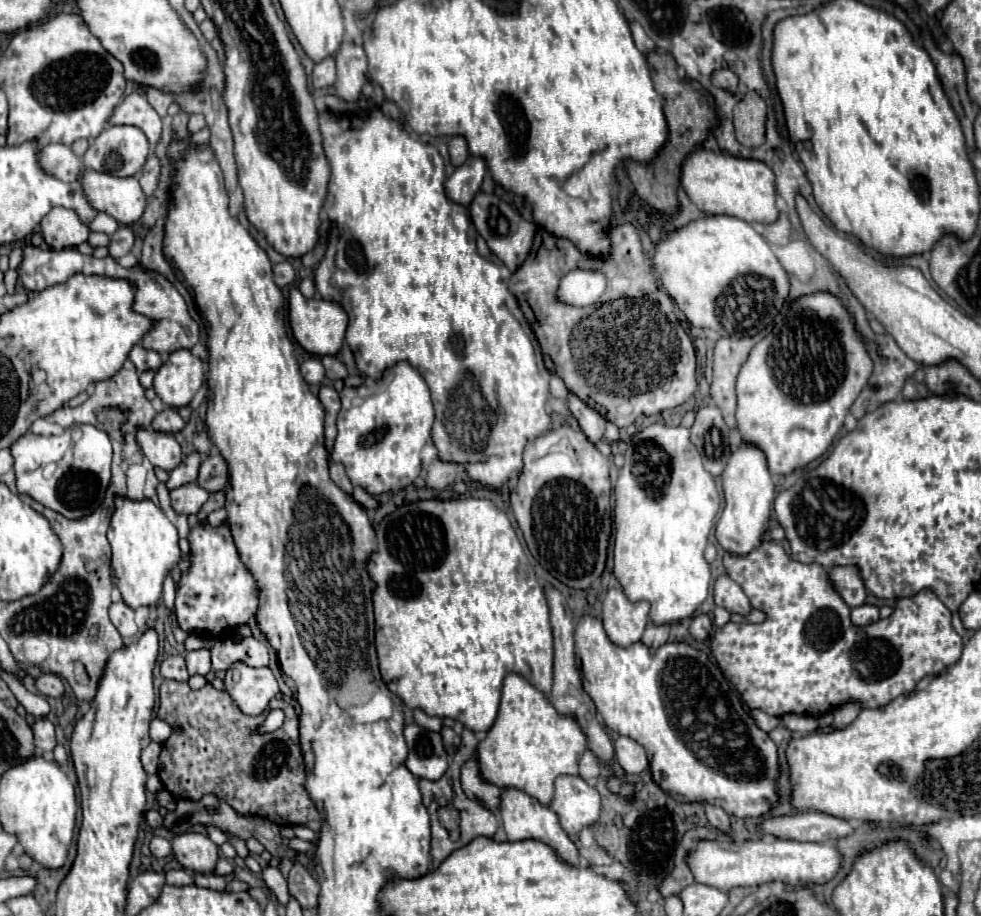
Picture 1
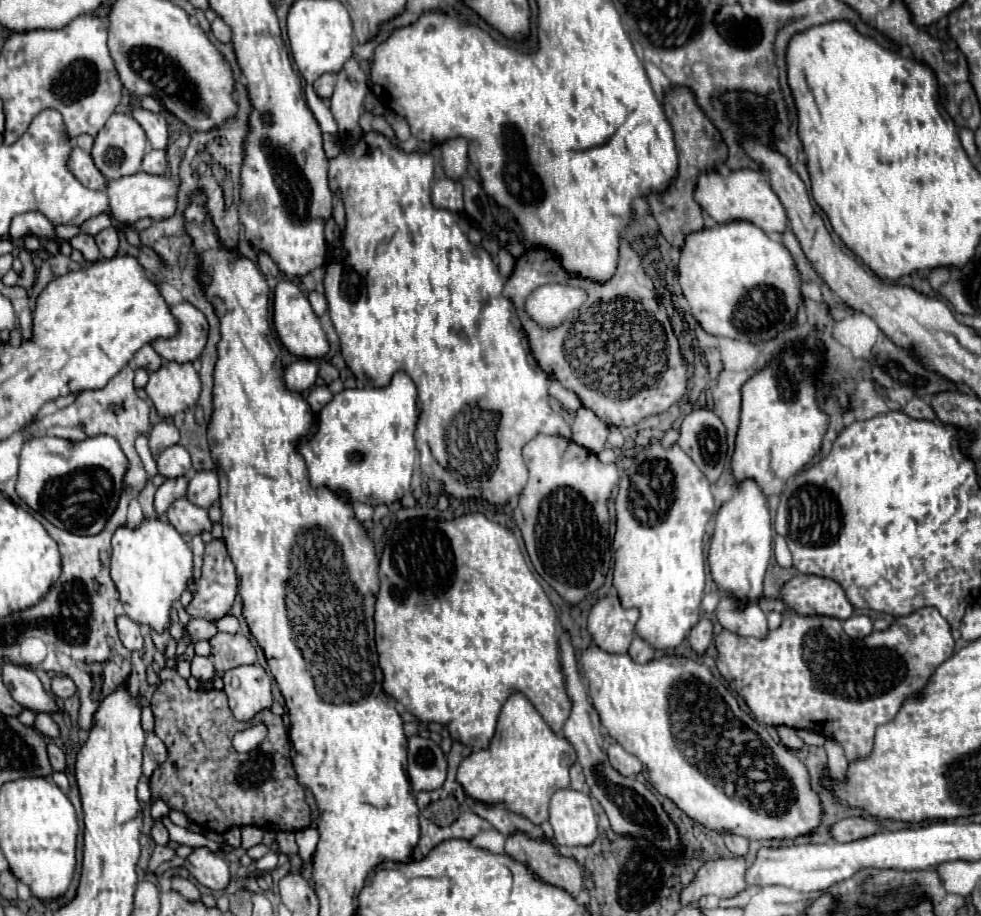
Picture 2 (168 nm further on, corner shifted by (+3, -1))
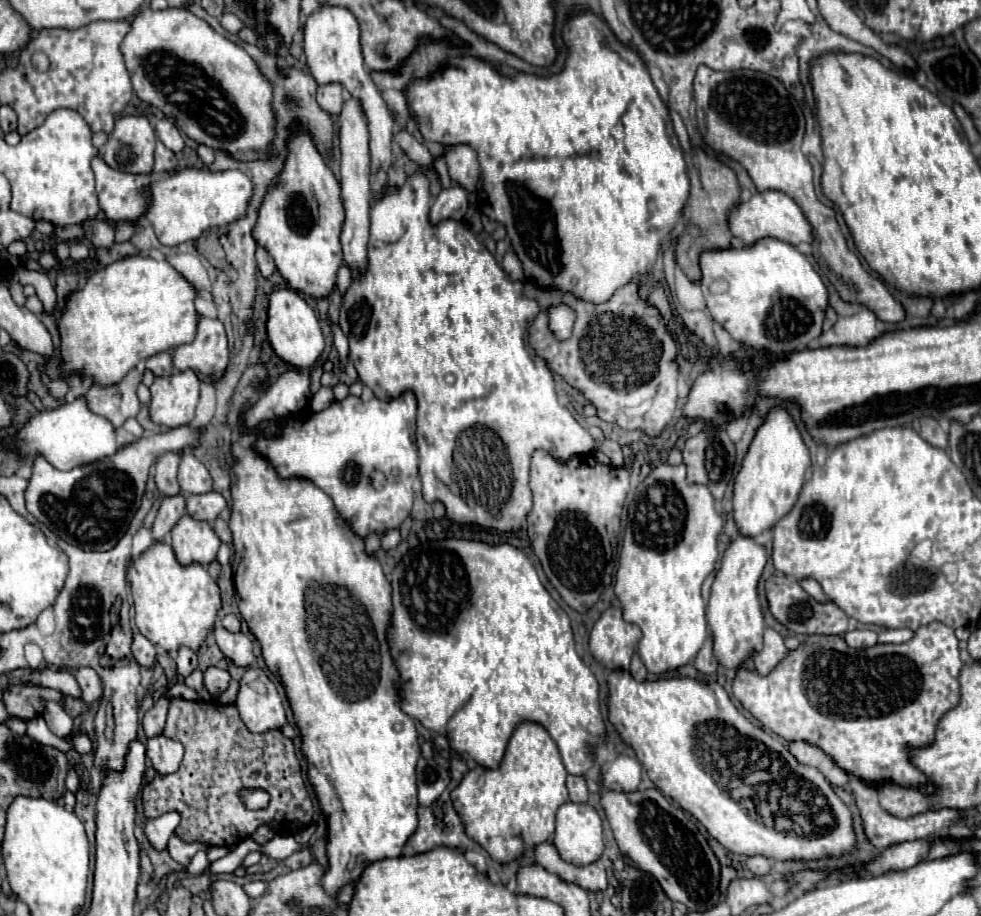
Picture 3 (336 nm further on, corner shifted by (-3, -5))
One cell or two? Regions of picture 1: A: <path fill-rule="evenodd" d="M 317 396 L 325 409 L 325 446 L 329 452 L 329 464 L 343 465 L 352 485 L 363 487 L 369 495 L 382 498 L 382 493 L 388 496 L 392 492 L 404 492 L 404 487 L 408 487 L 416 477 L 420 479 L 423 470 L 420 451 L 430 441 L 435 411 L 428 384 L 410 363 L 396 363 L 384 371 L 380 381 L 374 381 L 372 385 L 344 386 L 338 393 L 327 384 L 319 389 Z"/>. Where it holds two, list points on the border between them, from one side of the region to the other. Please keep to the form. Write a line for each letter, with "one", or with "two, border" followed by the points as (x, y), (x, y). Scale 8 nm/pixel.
A: two, border (339, 393), (340, 408), (336, 417), (336, 434), (332, 448), (328, 451)

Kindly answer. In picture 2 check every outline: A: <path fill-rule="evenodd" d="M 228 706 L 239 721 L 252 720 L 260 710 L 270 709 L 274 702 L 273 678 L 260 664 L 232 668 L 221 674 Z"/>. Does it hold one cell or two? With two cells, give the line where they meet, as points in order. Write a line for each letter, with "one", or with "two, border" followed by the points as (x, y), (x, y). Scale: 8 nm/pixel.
A: one

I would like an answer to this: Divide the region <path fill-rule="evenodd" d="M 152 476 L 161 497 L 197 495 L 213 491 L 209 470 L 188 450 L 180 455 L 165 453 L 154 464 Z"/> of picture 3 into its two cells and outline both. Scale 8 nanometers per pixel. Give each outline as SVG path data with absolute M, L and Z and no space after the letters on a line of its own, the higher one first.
M184 451L178 467L178 484L182 495L205 494L213 491L213 480L207 467L193 456L192 451Z
M167 452L154 464L152 476L161 497L177 496L182 494L178 484L178 467L181 455Z

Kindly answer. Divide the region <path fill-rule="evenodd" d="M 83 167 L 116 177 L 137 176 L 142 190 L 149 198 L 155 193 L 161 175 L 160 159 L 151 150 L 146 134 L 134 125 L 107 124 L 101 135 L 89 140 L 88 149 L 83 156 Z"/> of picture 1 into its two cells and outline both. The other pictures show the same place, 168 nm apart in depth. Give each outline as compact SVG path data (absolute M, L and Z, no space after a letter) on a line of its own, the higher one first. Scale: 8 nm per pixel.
M107 124L101 135L89 140L88 149L83 156L83 167L116 177L137 176L137 173L144 167L150 151L151 147L146 134L139 127Z
M151 150L144 167L137 173L138 182L141 183L142 190L145 191L145 195L149 198L155 193L156 187L158 187L161 175L160 167L160 159Z

